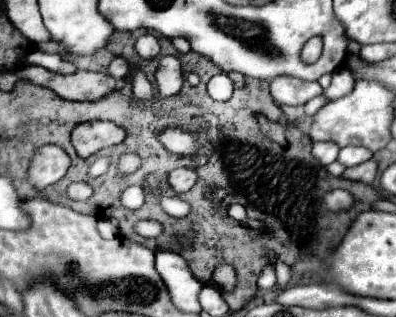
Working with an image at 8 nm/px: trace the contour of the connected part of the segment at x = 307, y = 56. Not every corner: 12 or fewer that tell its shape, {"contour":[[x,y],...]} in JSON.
{"contour":[[314,37],[301,52],[305,63],[314,63],[321,55],[322,39]]}

